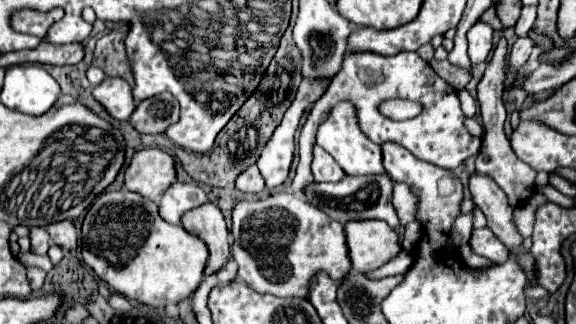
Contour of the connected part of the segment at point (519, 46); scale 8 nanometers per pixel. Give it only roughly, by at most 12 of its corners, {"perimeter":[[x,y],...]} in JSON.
{"perimeter":[[518,38],[510,52],[508,86],[516,82],[516,70],[526,64],[534,40]]}

